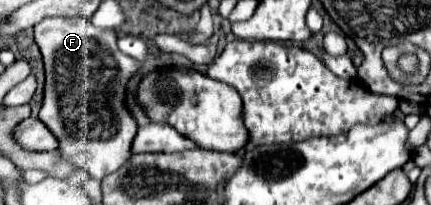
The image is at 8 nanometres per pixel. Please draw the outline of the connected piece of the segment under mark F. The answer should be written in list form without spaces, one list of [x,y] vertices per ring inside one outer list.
[[[44,18],[34,26],[34,38],[40,46],[46,68],[44,104],[38,118],[58,138],[58,150],[68,164],[88,172],[96,180],[102,180],[106,174],[118,170],[126,158],[130,158],[130,140],[134,138],[134,130],[138,126],[124,106],[124,90],[130,76],[140,68],[140,62],[118,50],[118,36],[114,30],[96,28],[88,18]]]

